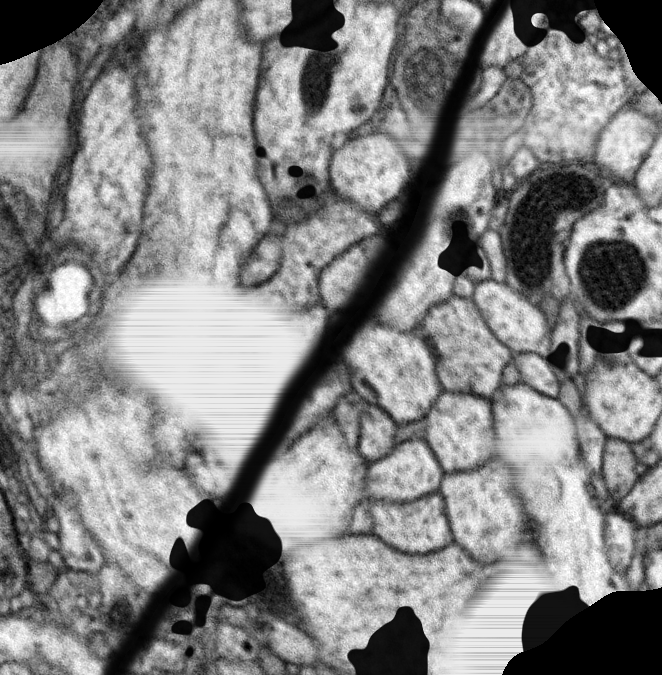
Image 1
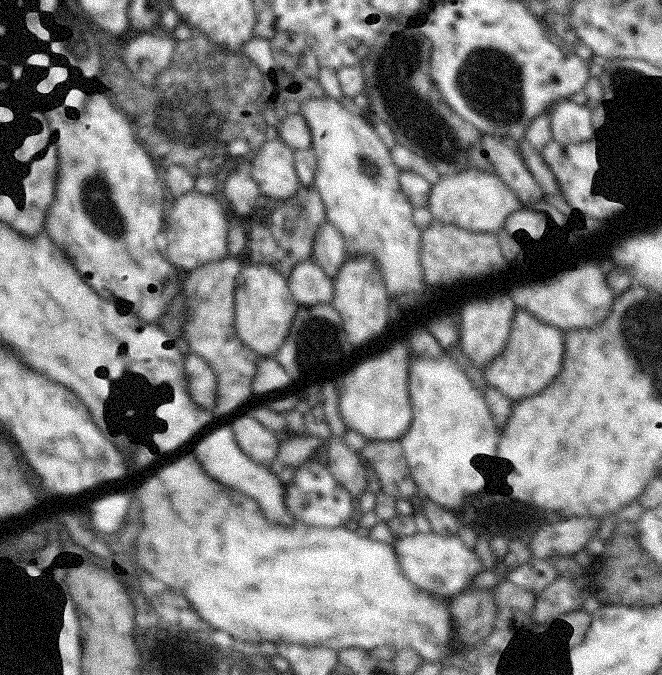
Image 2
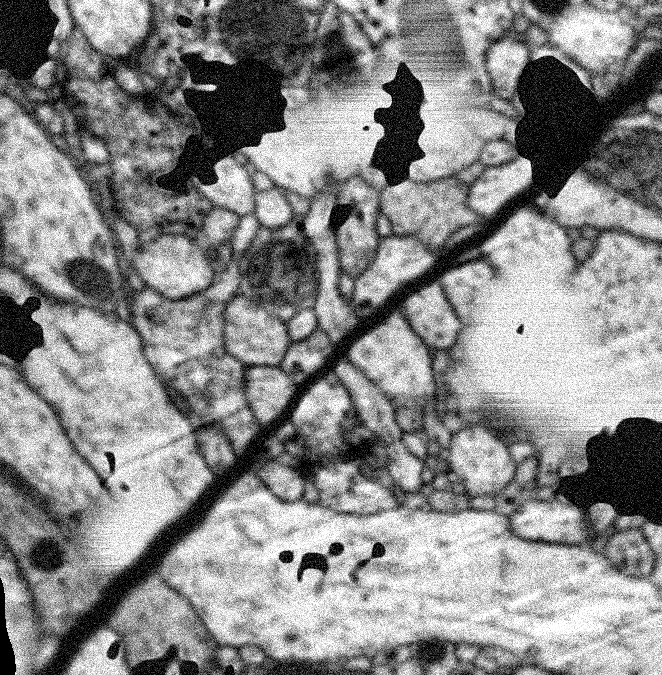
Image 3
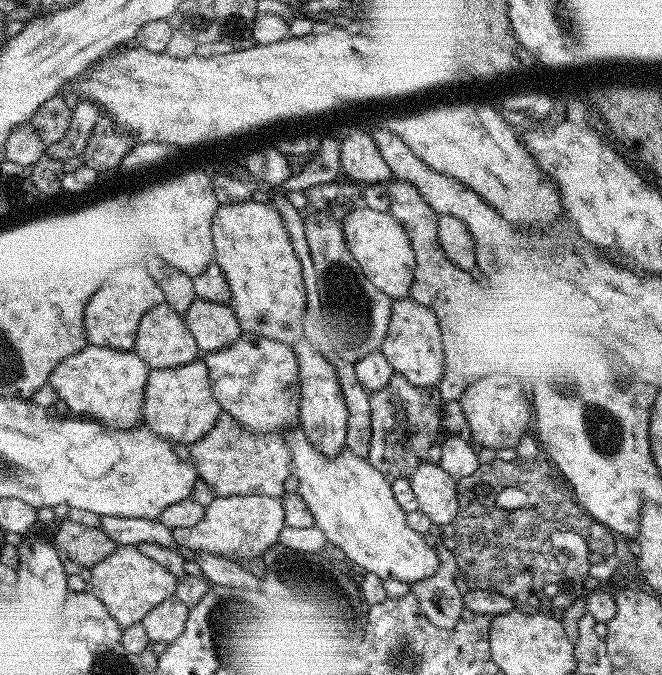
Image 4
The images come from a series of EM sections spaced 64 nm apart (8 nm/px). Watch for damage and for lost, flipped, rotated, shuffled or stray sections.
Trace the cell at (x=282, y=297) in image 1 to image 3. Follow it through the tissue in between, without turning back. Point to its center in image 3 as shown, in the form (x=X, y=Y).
(x=188, y=331)

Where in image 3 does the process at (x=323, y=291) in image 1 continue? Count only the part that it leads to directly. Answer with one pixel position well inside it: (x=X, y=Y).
(x=257, y=339)

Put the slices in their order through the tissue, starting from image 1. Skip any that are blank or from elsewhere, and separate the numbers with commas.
1, 2, 4, 3

